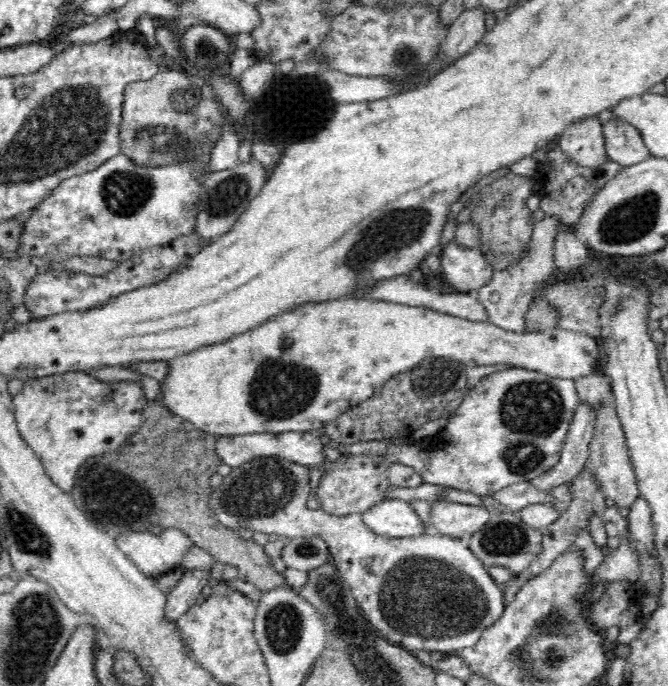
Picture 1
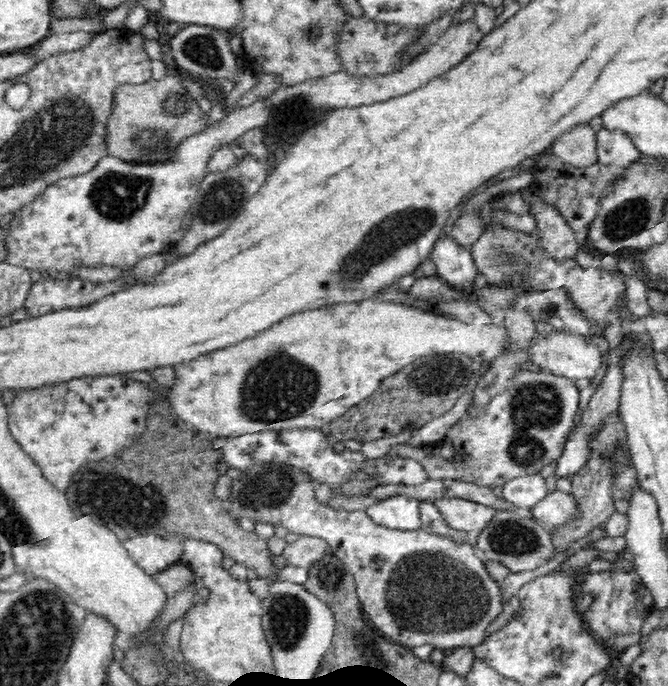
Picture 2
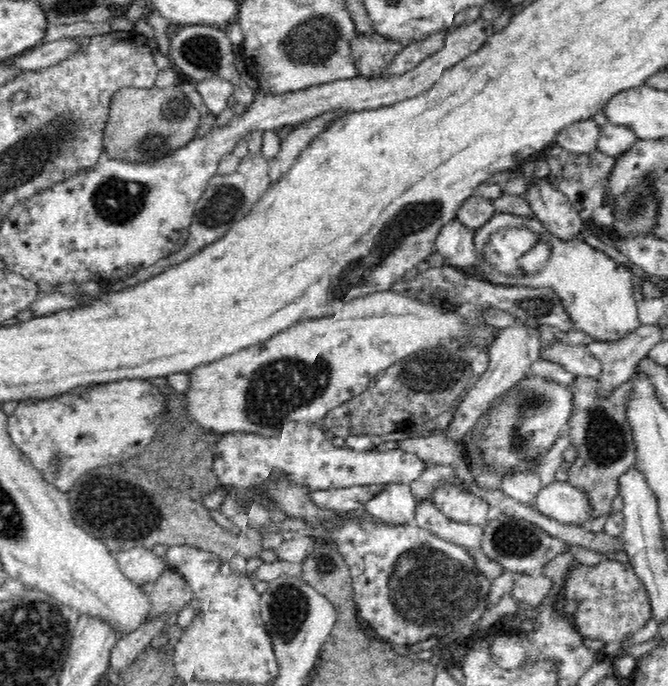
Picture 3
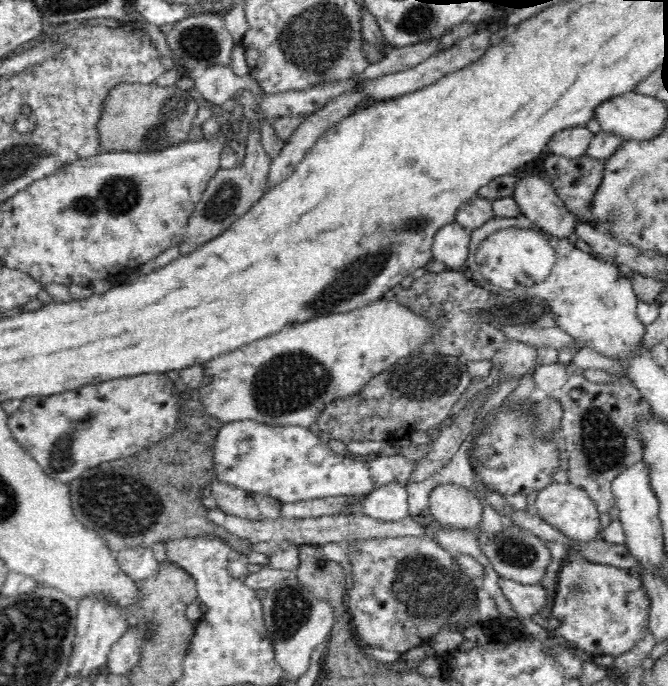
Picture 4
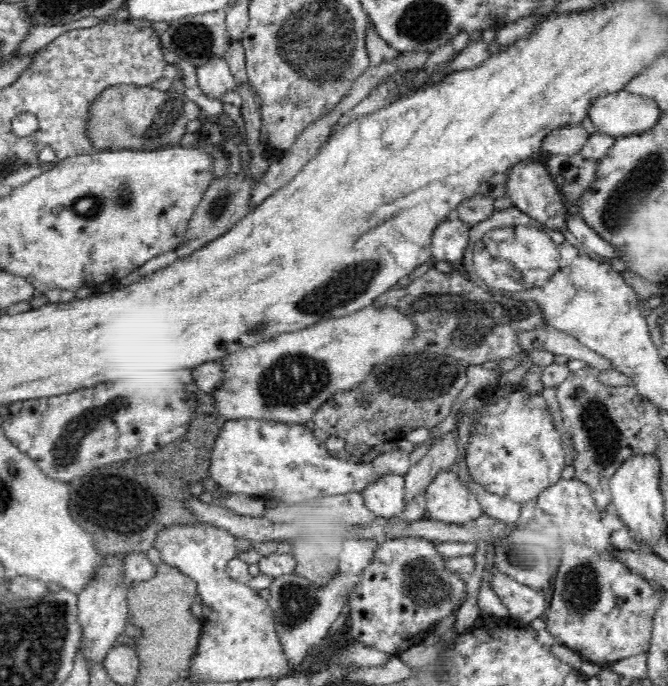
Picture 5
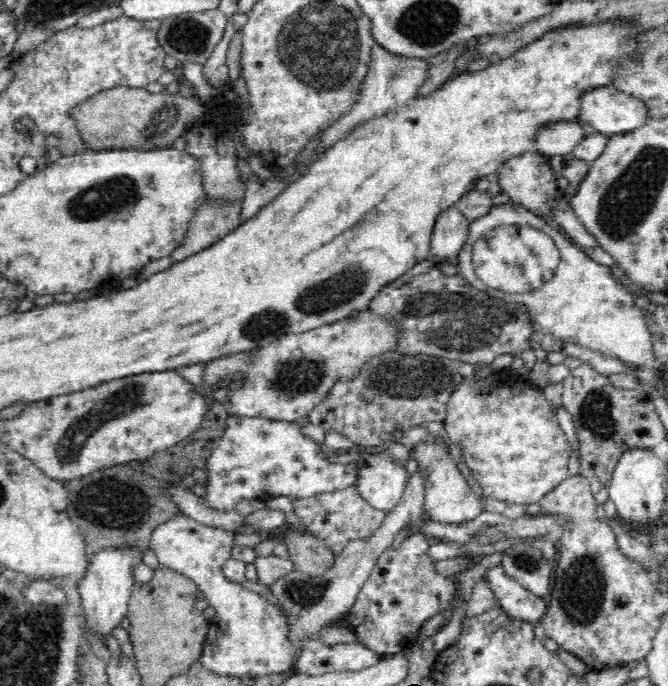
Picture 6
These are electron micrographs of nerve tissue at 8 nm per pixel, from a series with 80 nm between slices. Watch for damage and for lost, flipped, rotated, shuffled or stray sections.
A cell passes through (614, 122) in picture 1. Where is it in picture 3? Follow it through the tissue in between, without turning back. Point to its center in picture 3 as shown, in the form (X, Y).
(616, 140)

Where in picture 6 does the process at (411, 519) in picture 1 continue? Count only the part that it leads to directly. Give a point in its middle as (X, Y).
(381, 482)

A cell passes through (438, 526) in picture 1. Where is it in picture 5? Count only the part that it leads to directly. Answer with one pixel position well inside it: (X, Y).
(448, 501)

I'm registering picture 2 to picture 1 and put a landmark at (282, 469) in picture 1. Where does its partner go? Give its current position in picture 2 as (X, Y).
(287, 466)

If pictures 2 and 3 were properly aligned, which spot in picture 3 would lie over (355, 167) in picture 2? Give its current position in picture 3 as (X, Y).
(357, 170)

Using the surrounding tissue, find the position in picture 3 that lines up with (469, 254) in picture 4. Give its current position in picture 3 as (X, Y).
(472, 248)

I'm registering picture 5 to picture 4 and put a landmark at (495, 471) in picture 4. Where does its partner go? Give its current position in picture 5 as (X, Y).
(495, 471)

